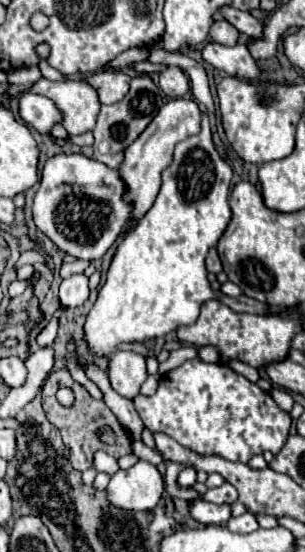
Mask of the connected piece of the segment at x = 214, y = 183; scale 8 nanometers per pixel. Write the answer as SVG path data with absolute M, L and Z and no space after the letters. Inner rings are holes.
M203 118L201 132L189 136L185 142L179 142L173 154L173 162L167 170L163 170L163 184L155 198L155 204L145 212L145 216L135 224L135 228L121 238L115 256L109 264L105 284L101 286L93 308L87 314L87 322L83 326L83 340L89 346L89 352L97 358L111 358L119 344L125 342L149 342L161 338L179 326L193 324L199 316L199 308L203 302L217 298L223 304L231 306L235 312L249 312L249 314L265 314L267 304L253 300L245 294L237 298L229 298L225 294L217 294L207 278L205 256L211 246L215 246L225 232L231 220L229 208L229 184L233 178L233 170L225 164L211 140L209 118Z

